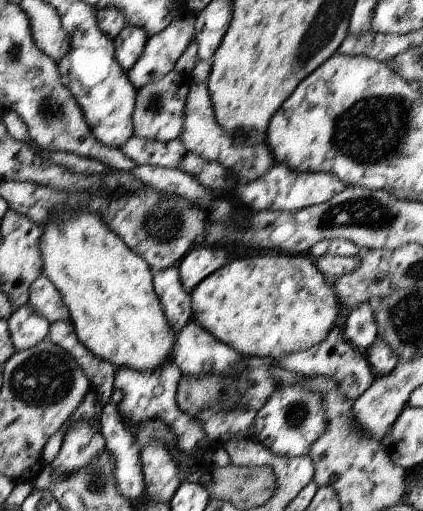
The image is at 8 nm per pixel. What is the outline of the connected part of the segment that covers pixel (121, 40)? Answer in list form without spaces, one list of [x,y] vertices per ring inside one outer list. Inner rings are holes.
[[[126,24],[121,33],[113,39],[115,57],[118,64],[127,72],[137,63],[141,57],[145,43],[148,40],[147,33],[141,27],[131,27]]]

